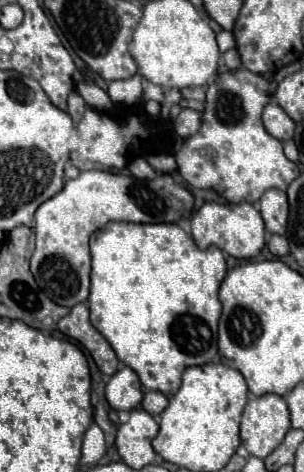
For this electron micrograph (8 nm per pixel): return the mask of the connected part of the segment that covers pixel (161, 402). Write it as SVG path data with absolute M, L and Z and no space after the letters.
M145 391L145 395L143 395L143 401L141 401L141 407L147 411L147 413L151 413L153 417L157 417L165 407L167 407L167 397L163 395L163 393L159 393L159 391Z

